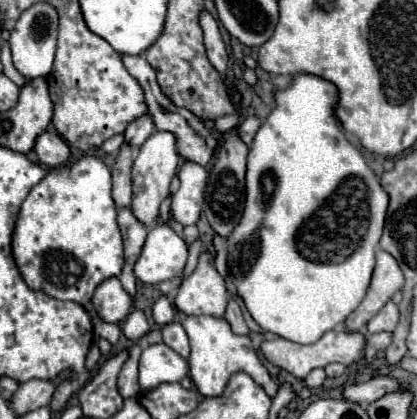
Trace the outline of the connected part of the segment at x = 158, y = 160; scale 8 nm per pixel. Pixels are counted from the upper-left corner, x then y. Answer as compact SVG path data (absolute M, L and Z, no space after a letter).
M154 132L138 150L134 166L132 166L132 204L134 216L144 226L152 226L158 222L158 206L170 194L170 182L178 168L178 154L174 148L174 136L170 132Z

